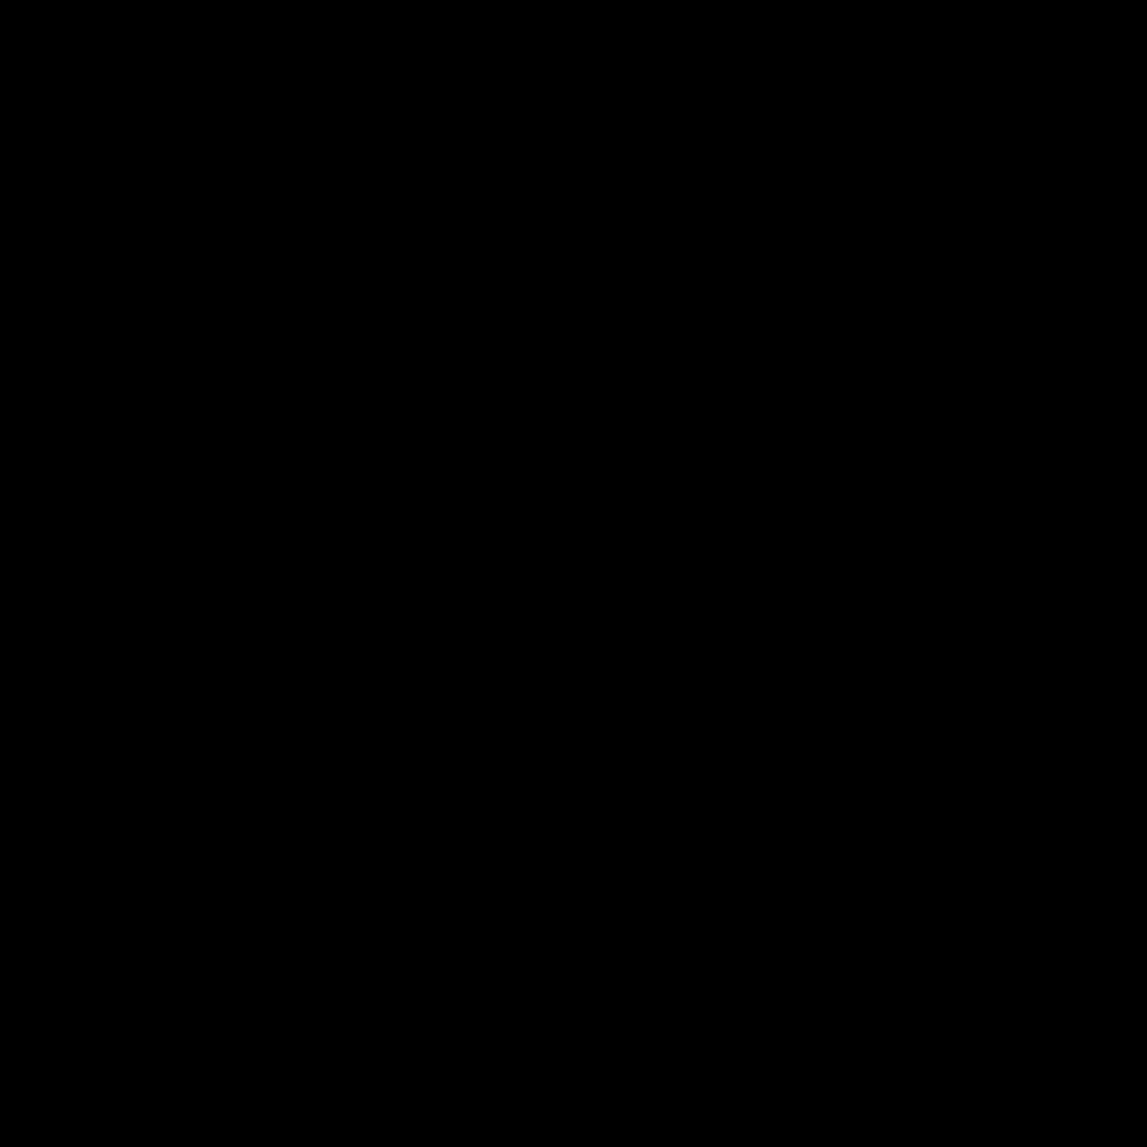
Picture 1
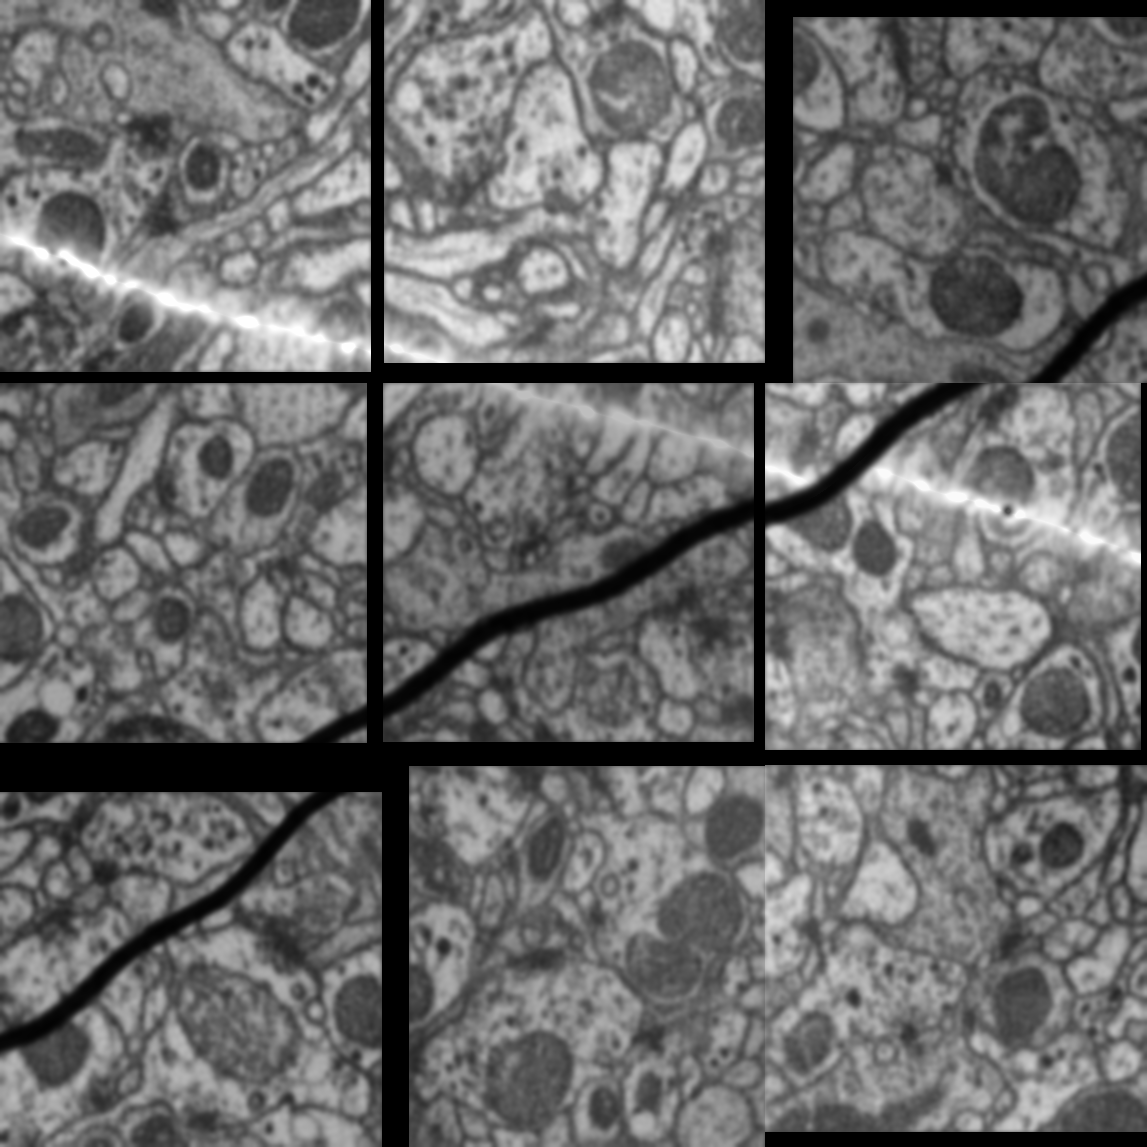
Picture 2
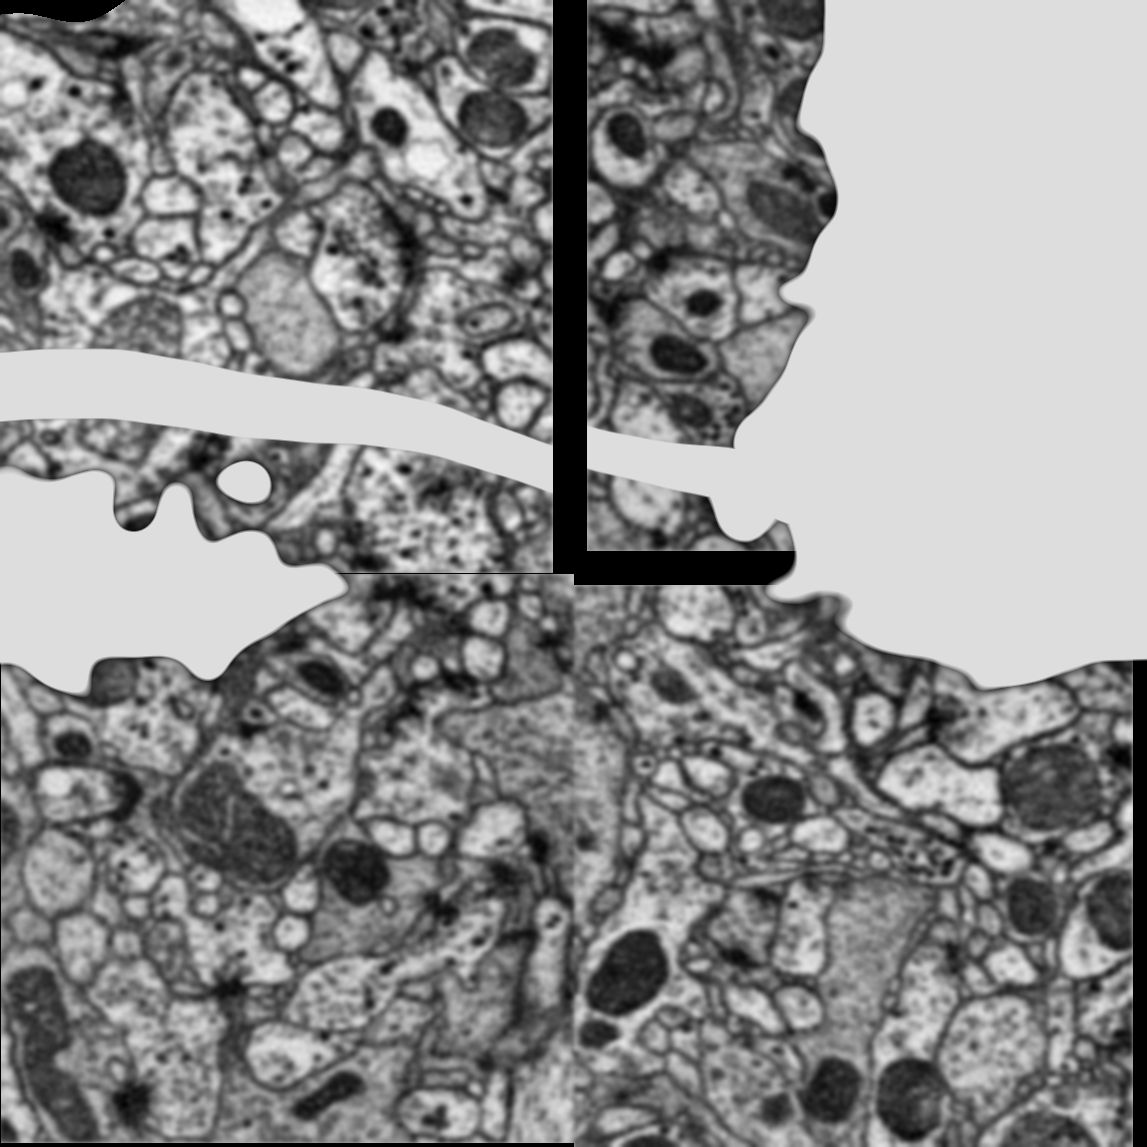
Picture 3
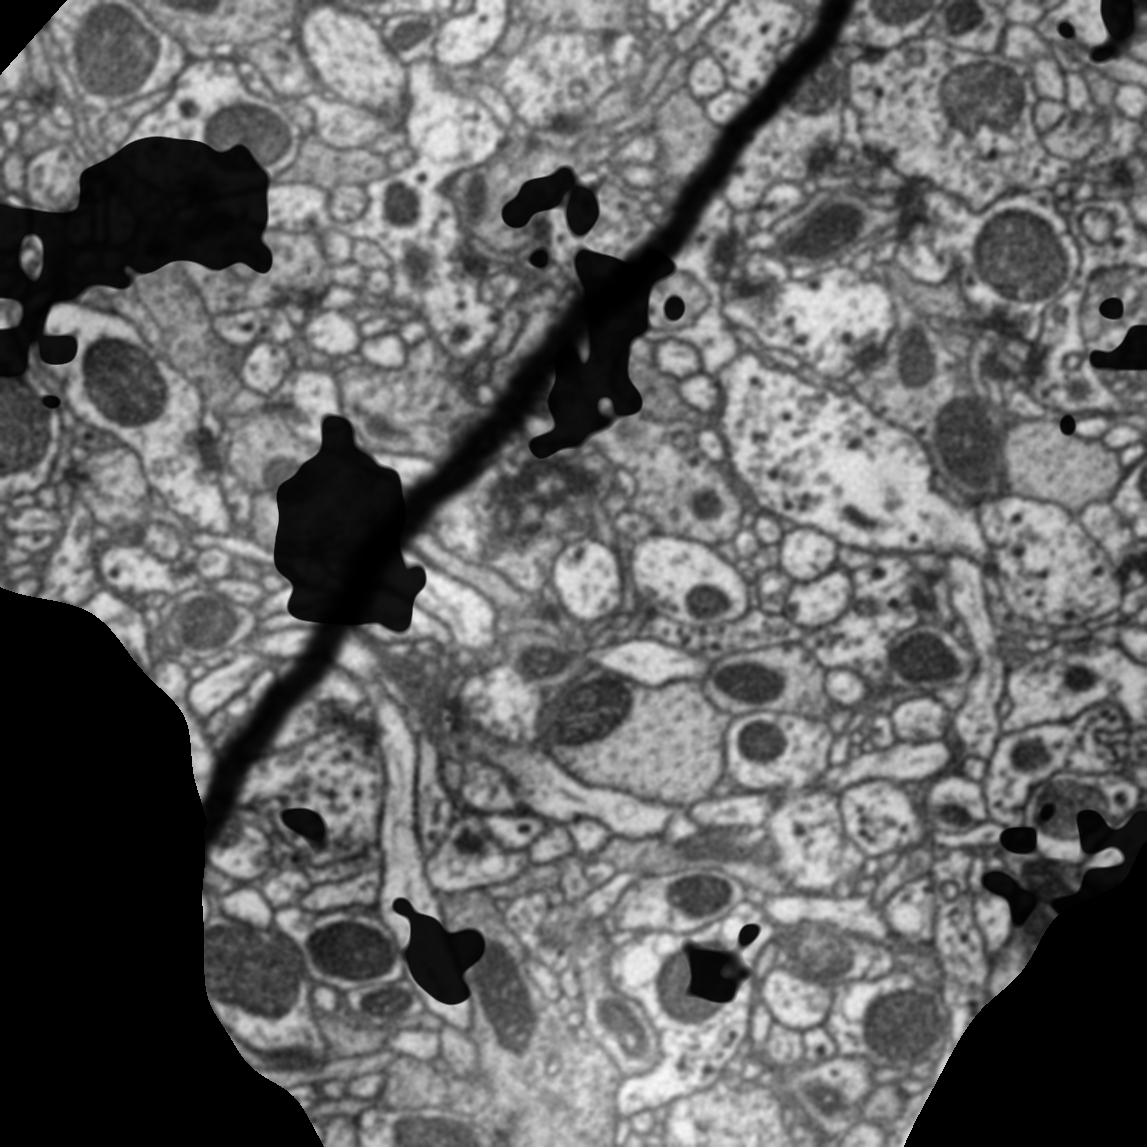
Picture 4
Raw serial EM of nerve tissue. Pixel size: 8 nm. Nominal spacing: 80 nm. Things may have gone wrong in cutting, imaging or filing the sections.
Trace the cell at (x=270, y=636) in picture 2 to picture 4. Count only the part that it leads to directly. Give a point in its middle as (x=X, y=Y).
(x=809, y=606)

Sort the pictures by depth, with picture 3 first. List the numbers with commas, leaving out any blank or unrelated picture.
3, 2, 4

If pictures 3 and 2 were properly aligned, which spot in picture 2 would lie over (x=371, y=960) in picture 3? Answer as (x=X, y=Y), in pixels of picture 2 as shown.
(x=797, y=793)

